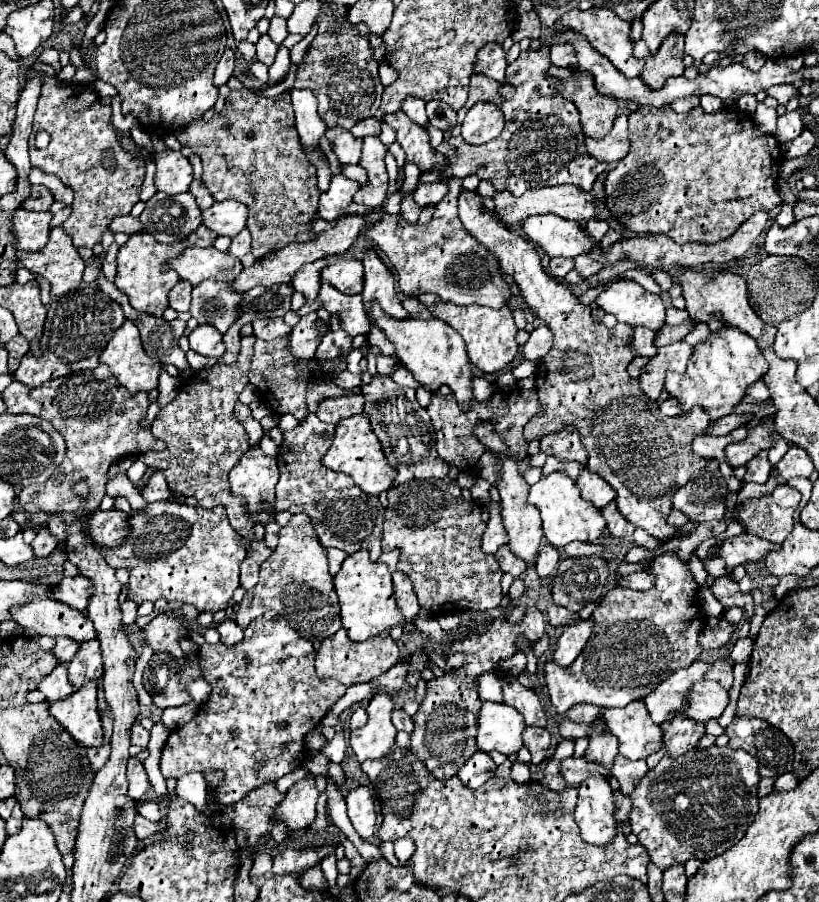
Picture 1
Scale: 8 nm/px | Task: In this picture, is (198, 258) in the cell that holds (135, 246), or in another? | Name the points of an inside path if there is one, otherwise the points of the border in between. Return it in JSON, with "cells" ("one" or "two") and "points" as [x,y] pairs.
{"cells":"two","points":[[181,280],[178,274],[172,272],[162,273],[161,266],[168,259],[174,258],[177,254],[184,251],[186,247],[200,248]]}

